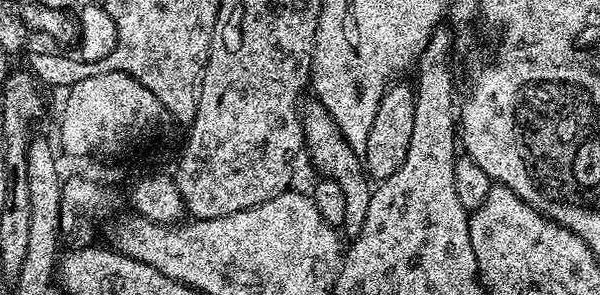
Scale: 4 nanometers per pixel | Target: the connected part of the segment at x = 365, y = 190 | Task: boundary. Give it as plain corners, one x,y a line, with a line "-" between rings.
305,101
302,106
306,154
312,157
320,178
334,180
334,184
342,188
342,196
346,196
346,220
342,230
345,235
348,233
349,239
354,239
358,236
358,232
362,232
362,226
366,224
366,212
370,209
370,196
374,186
369,179
368,171
364,168
361,155
356,154
354,148
350,148
338,124
334,124
330,112
326,112
321,102
308,101

